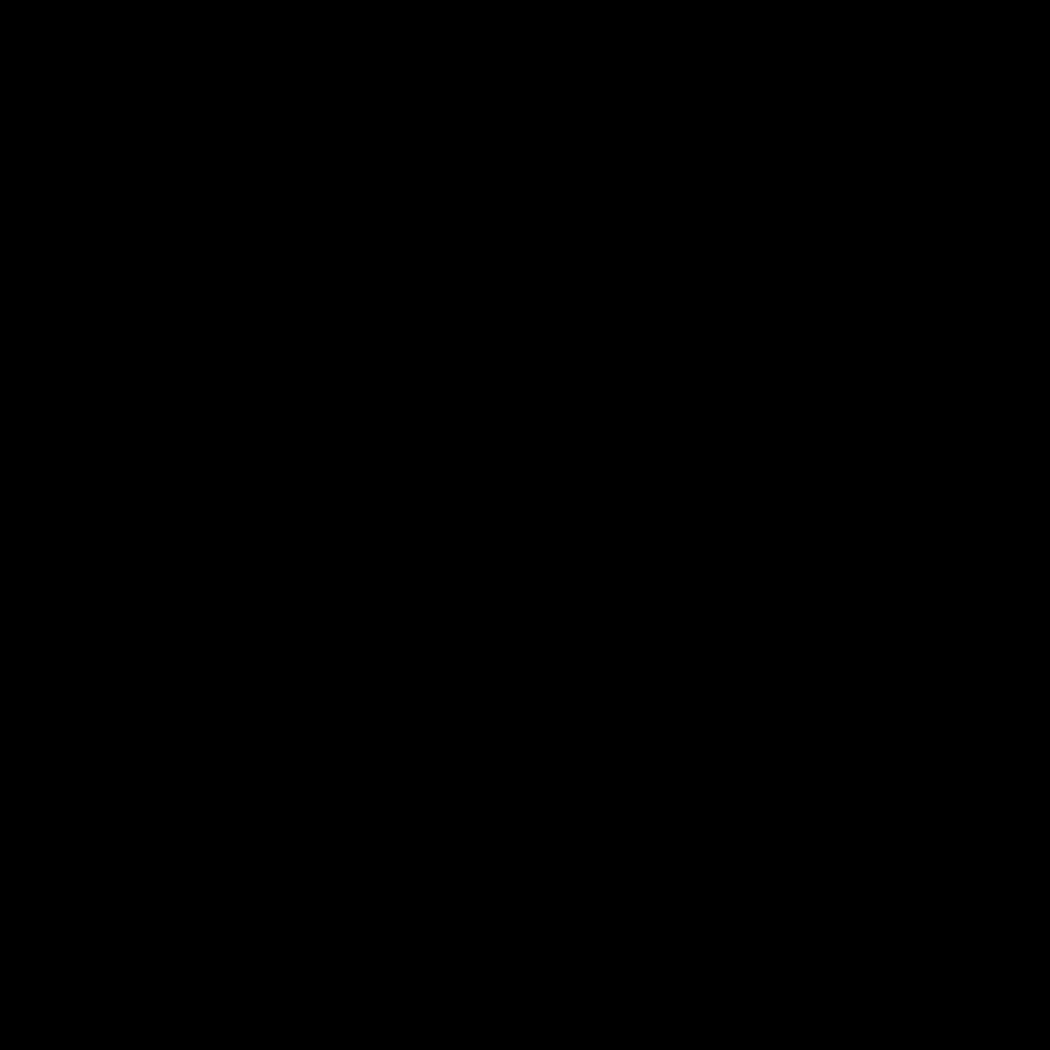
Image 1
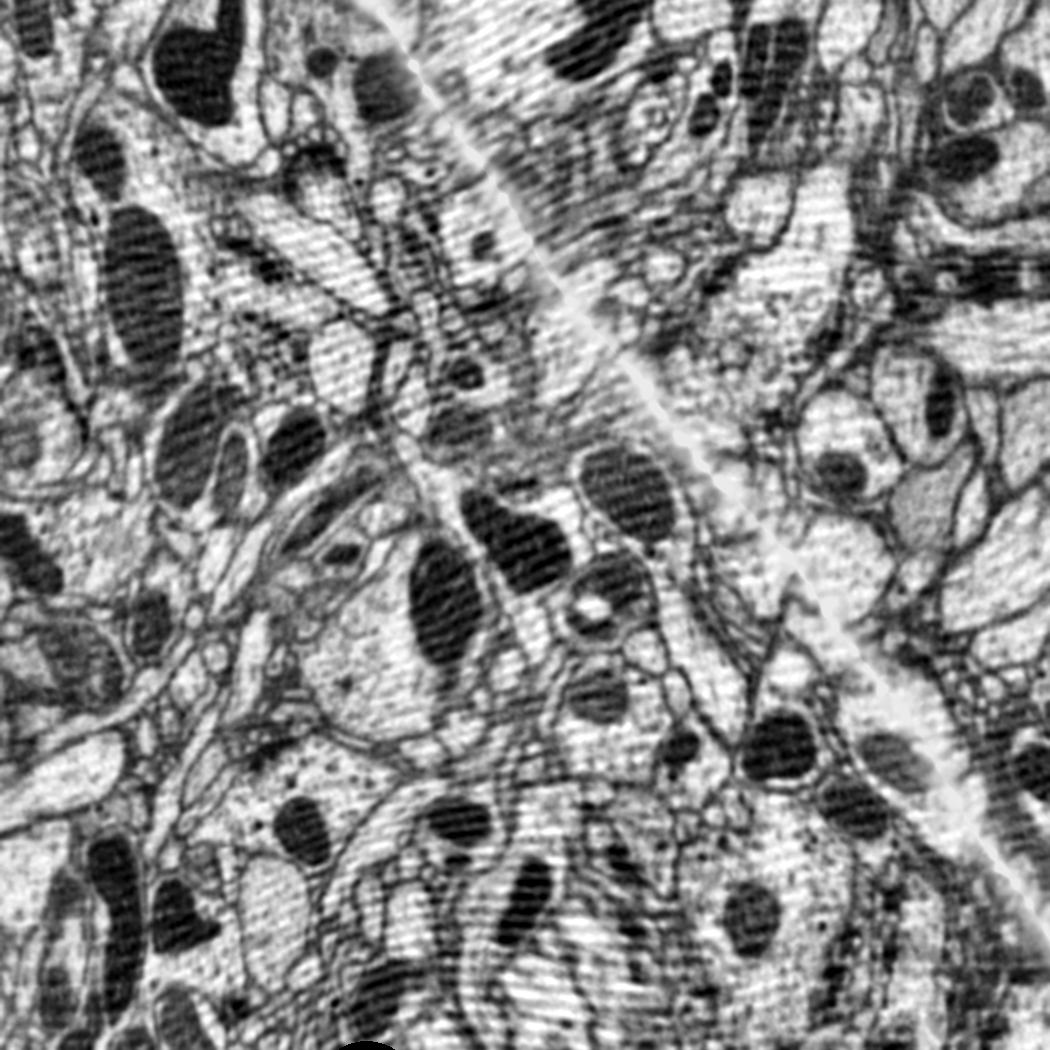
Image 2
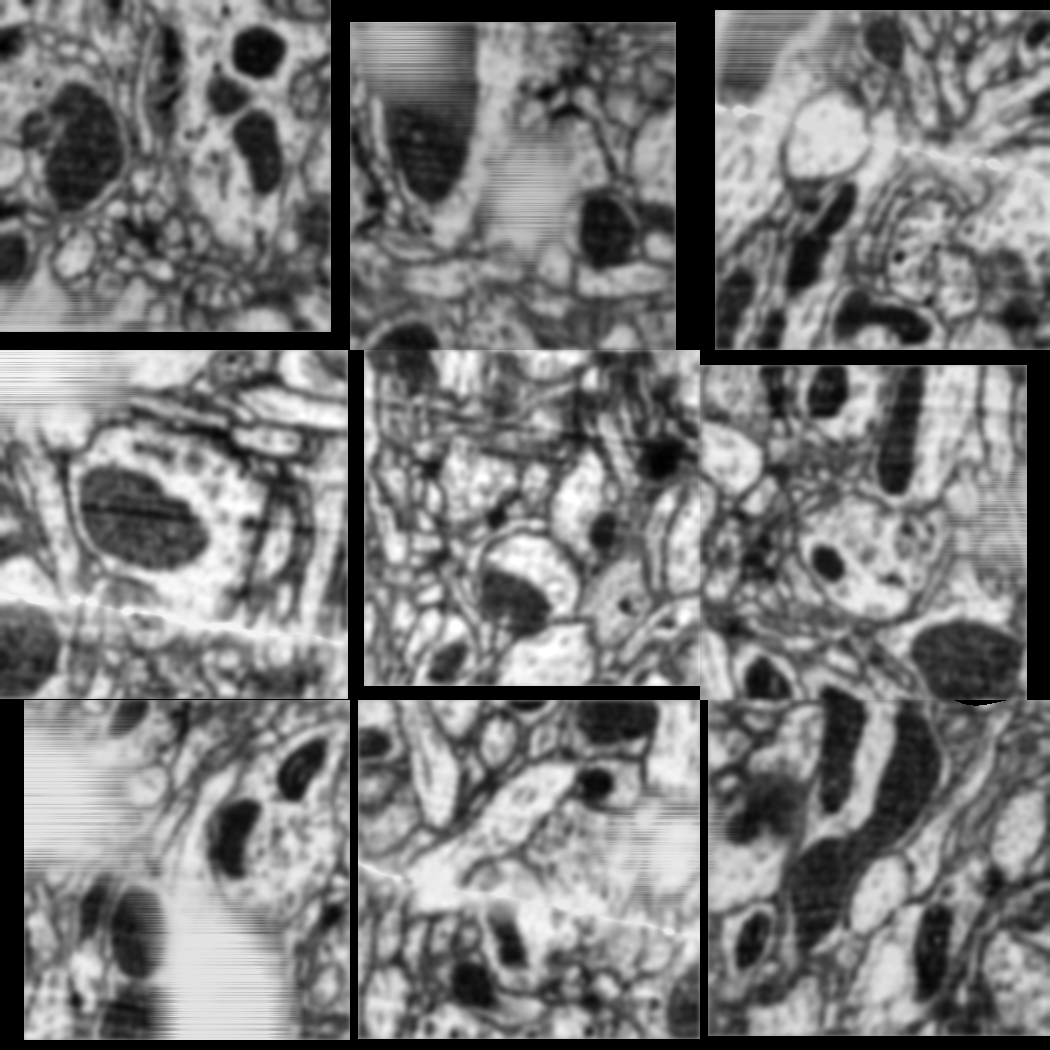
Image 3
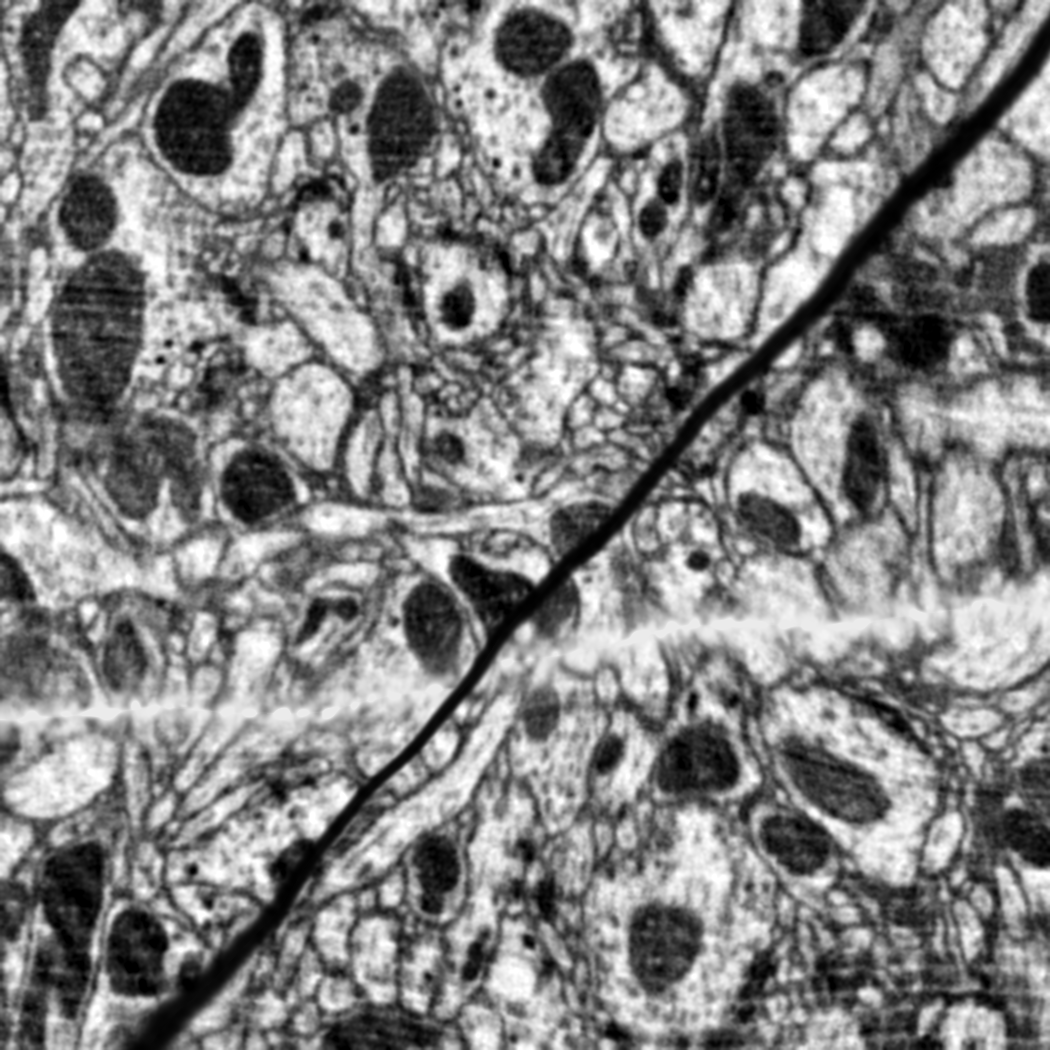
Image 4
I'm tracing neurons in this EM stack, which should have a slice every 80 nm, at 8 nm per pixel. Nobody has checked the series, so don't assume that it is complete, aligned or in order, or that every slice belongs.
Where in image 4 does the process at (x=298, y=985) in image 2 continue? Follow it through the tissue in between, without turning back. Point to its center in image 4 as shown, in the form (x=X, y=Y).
(x=272, y=1012)

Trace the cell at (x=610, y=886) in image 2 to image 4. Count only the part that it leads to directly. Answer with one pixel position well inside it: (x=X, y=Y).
(x=556, y=947)

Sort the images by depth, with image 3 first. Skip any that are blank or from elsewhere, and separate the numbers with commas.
3, 4, 2

